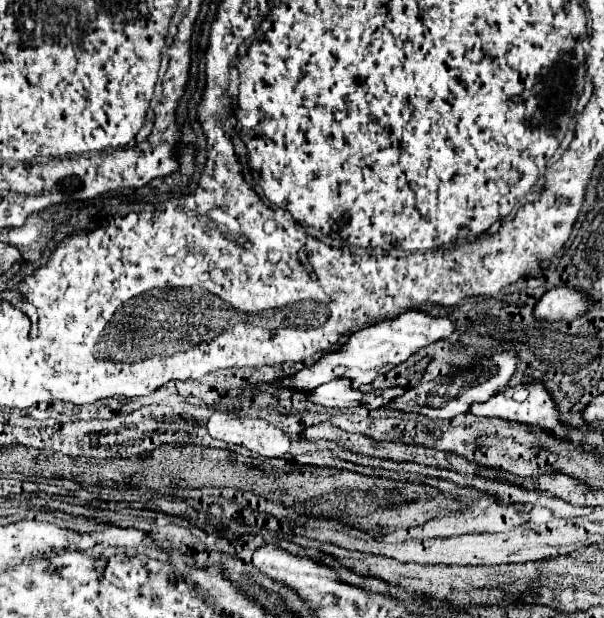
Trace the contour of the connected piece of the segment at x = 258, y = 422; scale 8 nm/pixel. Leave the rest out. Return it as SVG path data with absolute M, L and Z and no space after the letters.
M219 408L209 418L207 430L213 438L245 446L261 456L287 456L291 448L289 436L277 424L267 424L261 418L241 418L233 410Z

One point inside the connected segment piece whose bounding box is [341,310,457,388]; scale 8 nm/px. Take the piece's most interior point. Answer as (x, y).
(375, 350)

